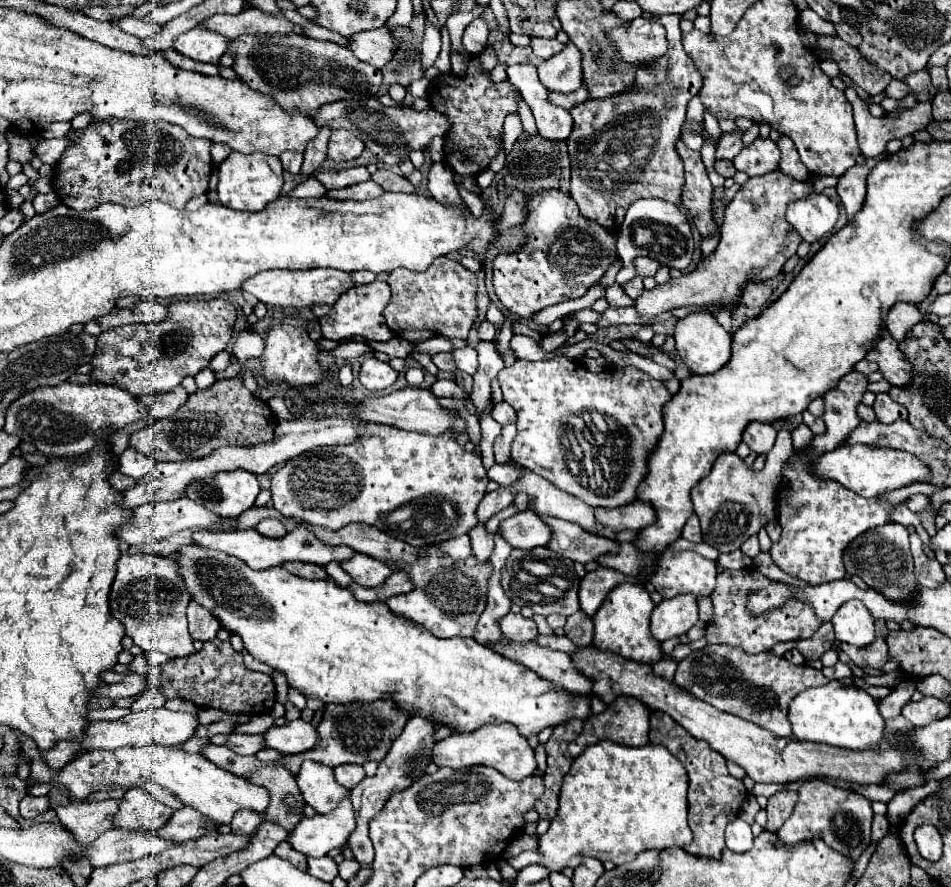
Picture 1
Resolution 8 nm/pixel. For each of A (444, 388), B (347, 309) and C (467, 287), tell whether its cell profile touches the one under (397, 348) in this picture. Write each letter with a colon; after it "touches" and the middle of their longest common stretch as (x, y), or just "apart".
A: apart
B: touches (379, 341)
C: touches (404, 338)

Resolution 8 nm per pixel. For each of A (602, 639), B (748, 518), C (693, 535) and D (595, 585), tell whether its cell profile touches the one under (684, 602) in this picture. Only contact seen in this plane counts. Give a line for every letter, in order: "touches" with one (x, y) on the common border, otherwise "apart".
A: touches (649, 627)
B: apart
C: apart
D: apart

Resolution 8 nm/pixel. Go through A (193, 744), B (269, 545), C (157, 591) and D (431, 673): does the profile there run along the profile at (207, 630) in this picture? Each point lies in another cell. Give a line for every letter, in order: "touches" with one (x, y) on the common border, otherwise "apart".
A: apart
B: apart
C: touches (187, 621)
D: touches (208, 611)

